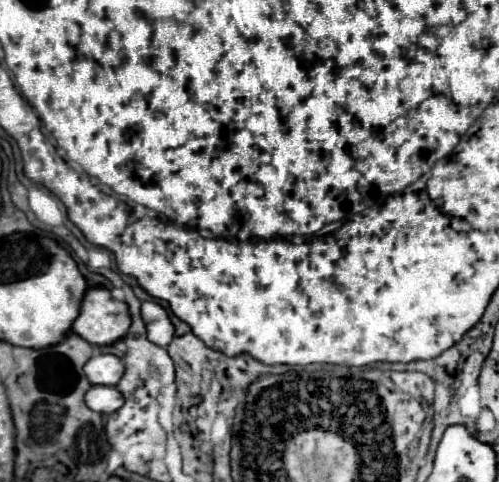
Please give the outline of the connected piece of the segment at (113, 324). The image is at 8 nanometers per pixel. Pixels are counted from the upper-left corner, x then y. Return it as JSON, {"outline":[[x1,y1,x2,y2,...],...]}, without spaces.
{"outline":[[91,287,85,293,81,313,73,331,93,345,113,345,125,337,131,327,131,315,125,301,117,301,109,289]]}

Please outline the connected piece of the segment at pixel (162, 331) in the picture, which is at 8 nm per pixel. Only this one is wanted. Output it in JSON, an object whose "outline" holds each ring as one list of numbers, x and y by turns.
{"outline":[[145,301,141,305,141,315,147,327,149,341,153,341,159,347,167,347,175,335,175,327,167,315,167,311,155,303,155,301]]}

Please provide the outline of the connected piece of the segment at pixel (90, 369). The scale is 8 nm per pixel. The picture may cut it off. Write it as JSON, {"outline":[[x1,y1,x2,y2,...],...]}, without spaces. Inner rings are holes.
{"outline":[[101,353,87,361,85,375,93,385,117,385,123,377,123,361,117,355]]}

